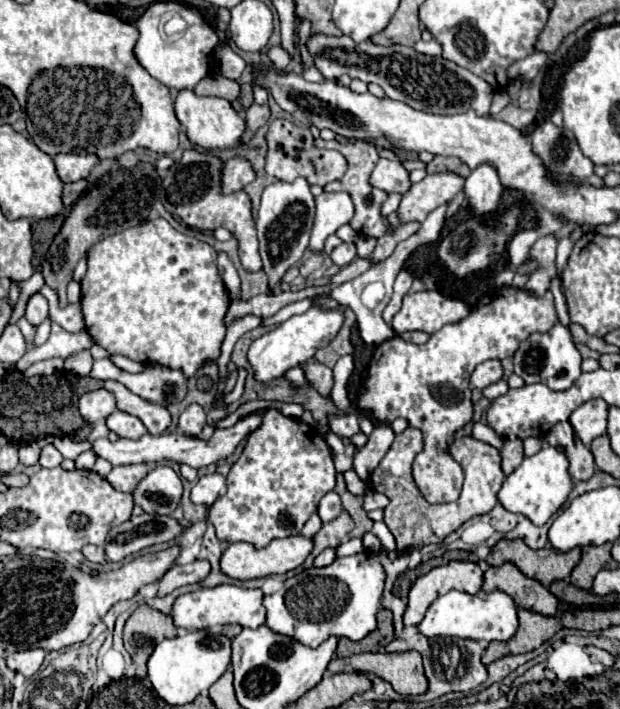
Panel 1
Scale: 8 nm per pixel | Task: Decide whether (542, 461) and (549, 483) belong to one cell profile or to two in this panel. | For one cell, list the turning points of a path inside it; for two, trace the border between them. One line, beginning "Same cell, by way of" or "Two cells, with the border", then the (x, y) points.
Same cell, by way of (552, 480)

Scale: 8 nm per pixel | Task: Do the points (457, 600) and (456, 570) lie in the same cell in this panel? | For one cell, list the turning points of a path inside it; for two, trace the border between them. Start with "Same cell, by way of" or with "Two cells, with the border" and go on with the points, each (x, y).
Two cells, with the border (415, 628), (424, 619), (428, 607), (441, 594), (446, 594), (451, 590), (458, 590), (475, 595), (481, 590)

